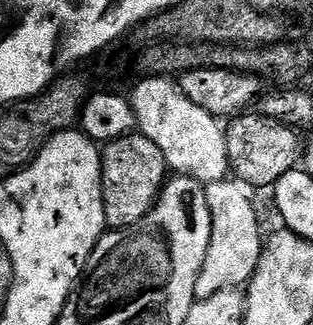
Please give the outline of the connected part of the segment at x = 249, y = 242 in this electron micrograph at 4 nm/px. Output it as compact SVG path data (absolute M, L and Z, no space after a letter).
M226 178L205 186L210 217L213 218L213 234L210 235L205 266L202 267L195 287L196 299L211 297L228 286L246 285L256 272L262 256L265 240L261 236L257 212L250 198L243 192L242 185L233 182Z

